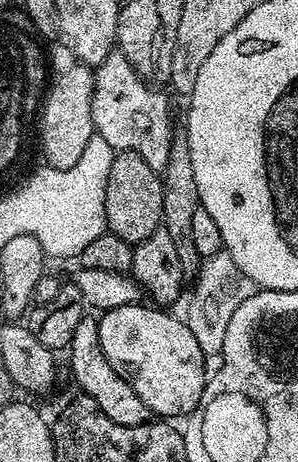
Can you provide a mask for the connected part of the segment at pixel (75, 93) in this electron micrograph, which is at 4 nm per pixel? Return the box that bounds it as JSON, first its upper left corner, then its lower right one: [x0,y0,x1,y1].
[39,62,95,162]

